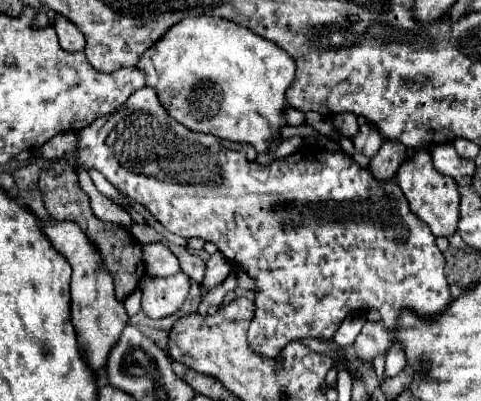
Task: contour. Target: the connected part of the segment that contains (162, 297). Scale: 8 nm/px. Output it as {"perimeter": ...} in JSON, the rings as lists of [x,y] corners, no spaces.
{"perimeter":[[[176,273],[174,277],[144,275],[138,287],[142,291],[142,311],[152,319],[162,319],[176,313],[184,303],[190,289],[190,277],[186,273]]]}

